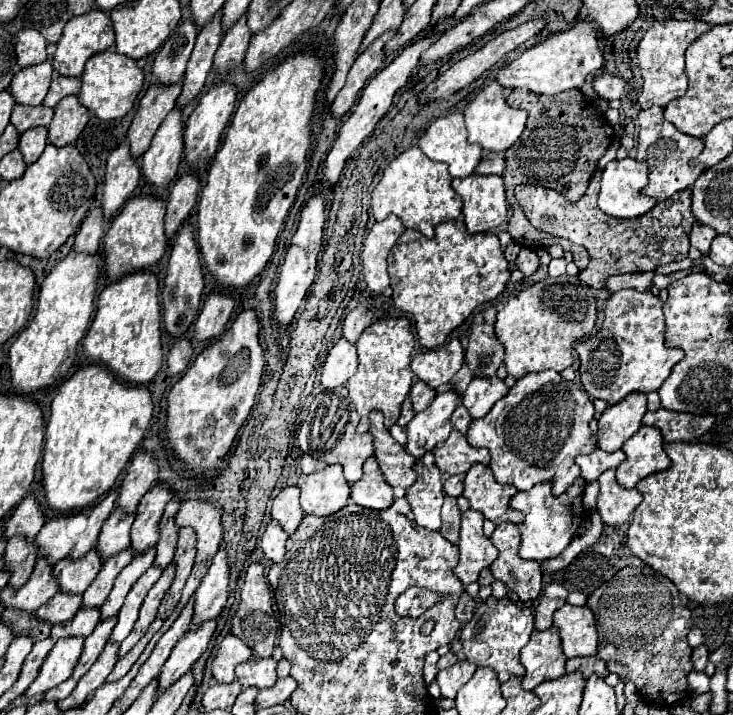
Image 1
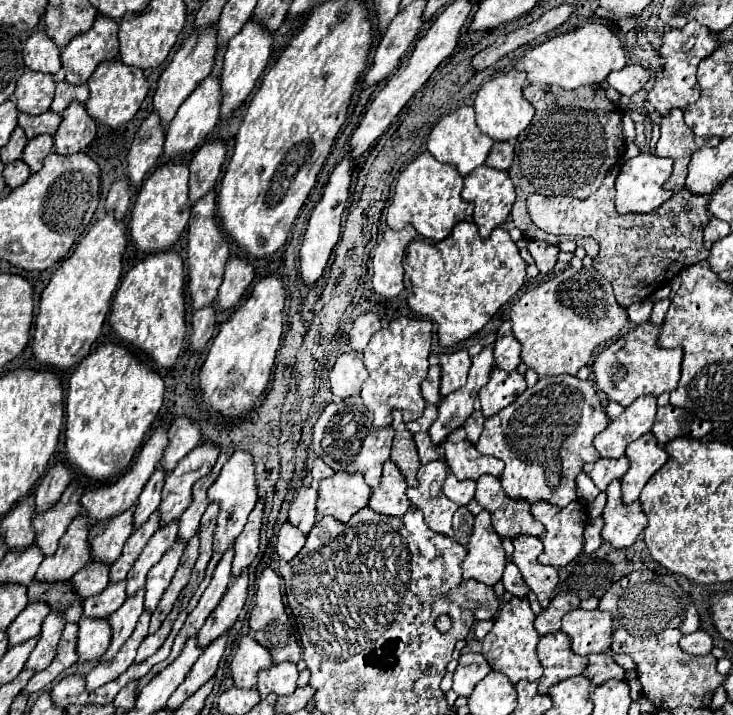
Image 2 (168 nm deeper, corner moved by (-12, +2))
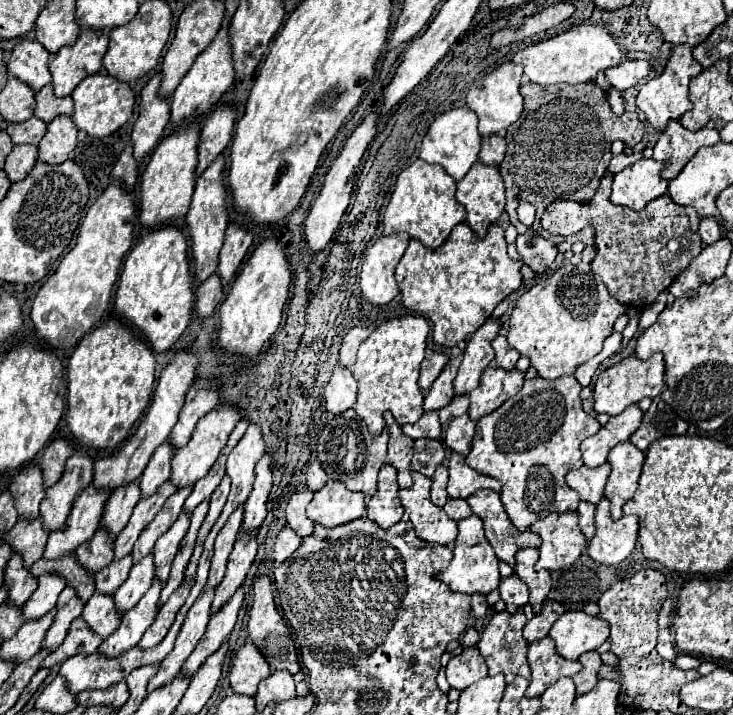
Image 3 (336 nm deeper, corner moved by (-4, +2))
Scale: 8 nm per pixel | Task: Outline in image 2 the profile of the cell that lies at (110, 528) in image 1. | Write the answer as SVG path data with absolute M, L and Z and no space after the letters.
M158 466L154 476L148 480L148 484L144 486L138 498L138 510L134 514L134 528L140 528L140 524L144 524L144 520L148 520L148 516L160 506L160 492L164 486L164 478L166 478L166 472L164 468Z

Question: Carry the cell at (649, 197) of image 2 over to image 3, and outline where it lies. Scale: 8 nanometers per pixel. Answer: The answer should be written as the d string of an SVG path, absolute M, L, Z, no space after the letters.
M640 158L622 172L614 174L610 200L616 206L642 210L648 202L668 192L668 182L660 178L664 164L652 158Z

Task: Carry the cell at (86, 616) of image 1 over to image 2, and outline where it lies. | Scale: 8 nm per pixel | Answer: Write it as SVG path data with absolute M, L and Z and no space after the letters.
M126 580L110 582L108 588L104 588L104 592L100 592L96 596L88 596L84 600L84 616L106 618L116 608L120 608L124 600L126 600Z

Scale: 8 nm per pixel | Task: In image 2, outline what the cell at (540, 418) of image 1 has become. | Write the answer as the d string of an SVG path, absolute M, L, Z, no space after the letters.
M570 374L540 378L532 388L526 388L526 392L520 394L516 402L512 402L492 418L486 418L476 450L480 454L494 456L506 464L500 482L508 498L526 500L528 504L548 502L558 508L564 508L576 500L576 476L582 472L582 464L596 462L600 458L596 448L592 448L592 440L596 434L604 432L606 426L608 416L600 406L598 390L592 380L582 382Z

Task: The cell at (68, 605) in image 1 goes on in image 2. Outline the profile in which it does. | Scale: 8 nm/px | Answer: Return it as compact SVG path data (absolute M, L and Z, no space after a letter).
M88 562L80 572L76 572L76 576L72 576L70 582L82 598L88 598L100 594L108 586L108 572L110 566L100 562Z

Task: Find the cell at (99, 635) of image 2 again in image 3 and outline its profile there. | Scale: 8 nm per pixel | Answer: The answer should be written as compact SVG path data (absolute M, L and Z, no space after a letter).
M92 594L92 598L86 602L82 610L82 618L96 632L102 640L112 636L116 628L120 626L120 618L114 606L114 596L104 596L104 594Z

